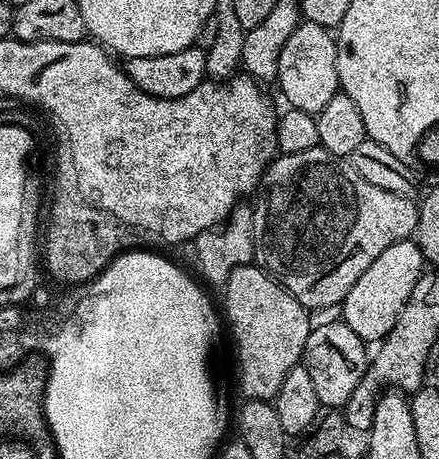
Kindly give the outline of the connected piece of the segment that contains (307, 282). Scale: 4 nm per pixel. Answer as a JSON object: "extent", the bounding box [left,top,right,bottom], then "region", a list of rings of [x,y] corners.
{"extent":[252,148,418,312],"region":[[[319,148],[273,158],[255,191],[255,198],[252,206],[255,265],[285,286],[309,312],[339,307],[346,292],[354,288],[354,280],[358,280],[390,244],[409,241],[418,224],[418,206],[415,201],[411,202],[409,195],[386,192],[386,188],[362,180],[351,161]]]}

